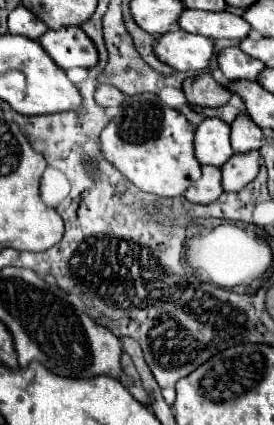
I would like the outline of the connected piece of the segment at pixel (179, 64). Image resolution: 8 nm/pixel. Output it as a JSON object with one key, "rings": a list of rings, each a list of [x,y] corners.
{"rings":[[[182,29],[158,35],[152,41],[154,55],[176,71],[202,71],[214,55],[212,41],[202,35],[188,35]]]}

